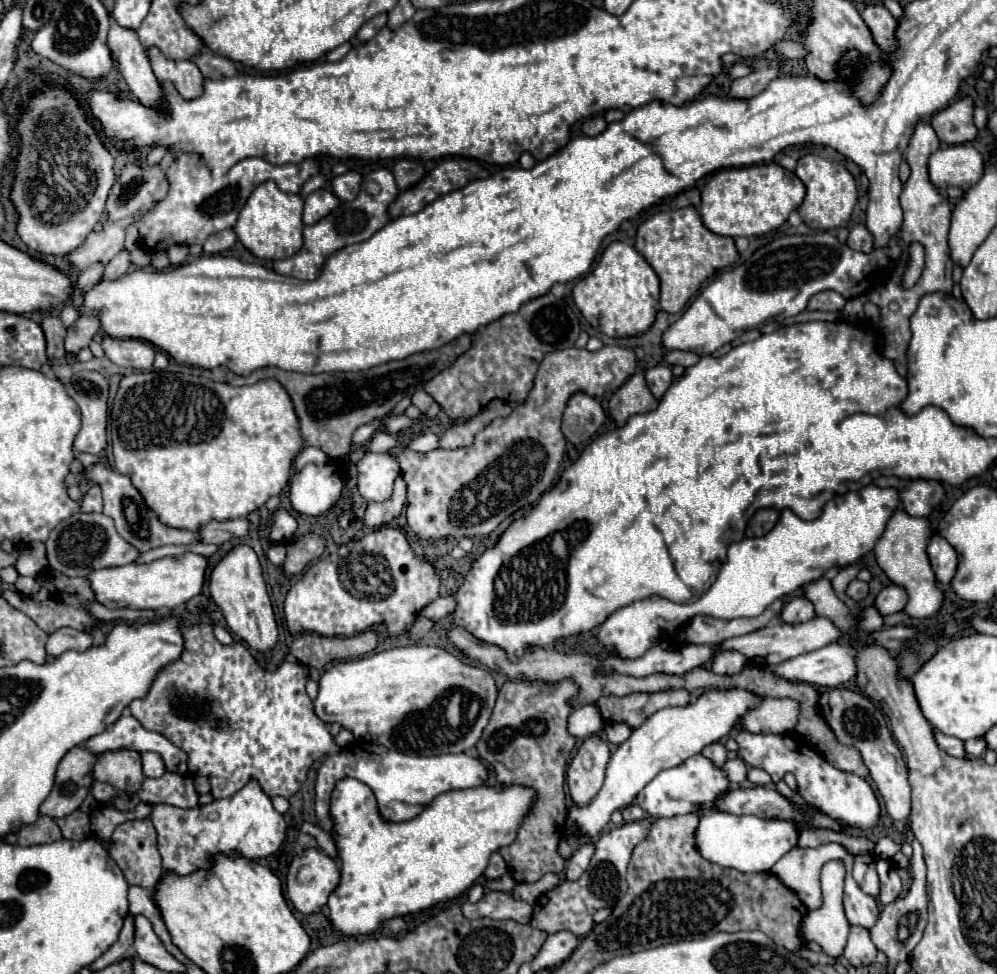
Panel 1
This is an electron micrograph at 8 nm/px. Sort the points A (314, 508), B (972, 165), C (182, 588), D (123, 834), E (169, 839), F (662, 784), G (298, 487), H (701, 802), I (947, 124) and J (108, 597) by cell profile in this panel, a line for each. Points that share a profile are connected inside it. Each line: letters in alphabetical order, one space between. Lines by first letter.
A G
B
C J
D
E
F H
I

